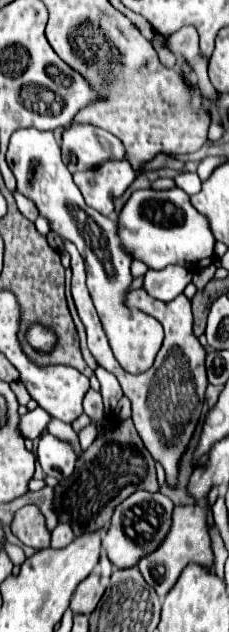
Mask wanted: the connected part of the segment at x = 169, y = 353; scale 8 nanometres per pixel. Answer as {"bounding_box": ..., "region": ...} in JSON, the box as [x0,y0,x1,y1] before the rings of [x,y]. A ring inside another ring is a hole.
{"bounding_box":[65,242,207,488],"region":[[[65,242],[65,250],[71,254],[71,270],[73,270],[71,292],[73,292],[73,300],[75,300],[79,318],[83,320],[85,330],[87,330],[89,350],[95,356],[97,364],[103,366],[107,372],[115,374],[115,378],[119,380],[123,396],[127,396],[131,400],[131,418],[135,422],[139,436],[143,438],[153,460],[163,466],[167,484],[171,488],[175,488],[177,476],[179,476],[179,462],[181,462],[183,454],[187,452],[187,446],[193,438],[195,428],[197,428],[197,422],[199,422],[199,416],[203,410],[205,388],[207,388],[205,348],[199,344],[199,340],[193,334],[191,300],[187,300],[181,294],[171,302],[159,302],[159,300],[153,300],[151,296],[147,296],[147,292],[143,288],[129,292],[127,306],[147,312],[149,316],[159,320],[161,326],[165,328],[165,342],[155,358],[153,368],[149,368],[143,374],[129,374],[115,360],[111,346],[107,342],[107,336],[103,332],[101,320],[97,316],[97,310],[93,306],[93,300],[89,296],[89,290],[85,286],[85,260],[81,258],[81,254],[77,252],[77,248],[71,242]]]}

